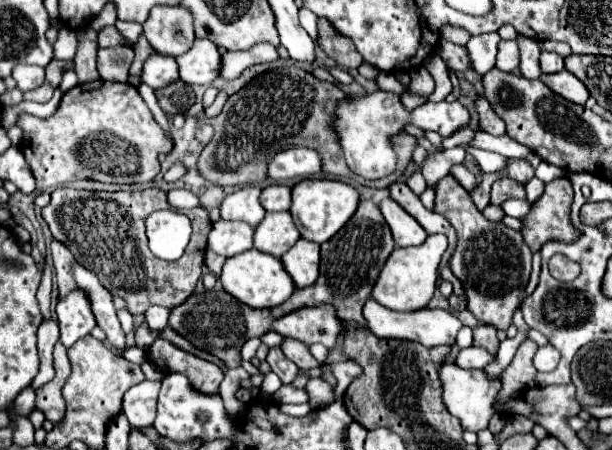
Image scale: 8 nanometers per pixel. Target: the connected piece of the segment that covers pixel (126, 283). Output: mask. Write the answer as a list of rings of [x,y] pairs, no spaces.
[[[61,187],[51,193],[51,201],[43,207],[43,219],[47,221],[53,237],[69,247],[73,257],[87,269],[95,271],[103,287],[113,295],[123,297],[129,305],[131,315],[145,313],[151,305],[177,307],[181,305],[195,289],[201,279],[201,267],[205,253],[207,233],[211,231],[209,215],[203,207],[189,209],[189,219],[193,221],[193,239],[201,247],[193,253],[185,253],[179,261],[163,261],[151,255],[145,237],[145,219],[149,213],[169,207],[167,193],[161,189],[143,189],[143,191],[81,191]]]

